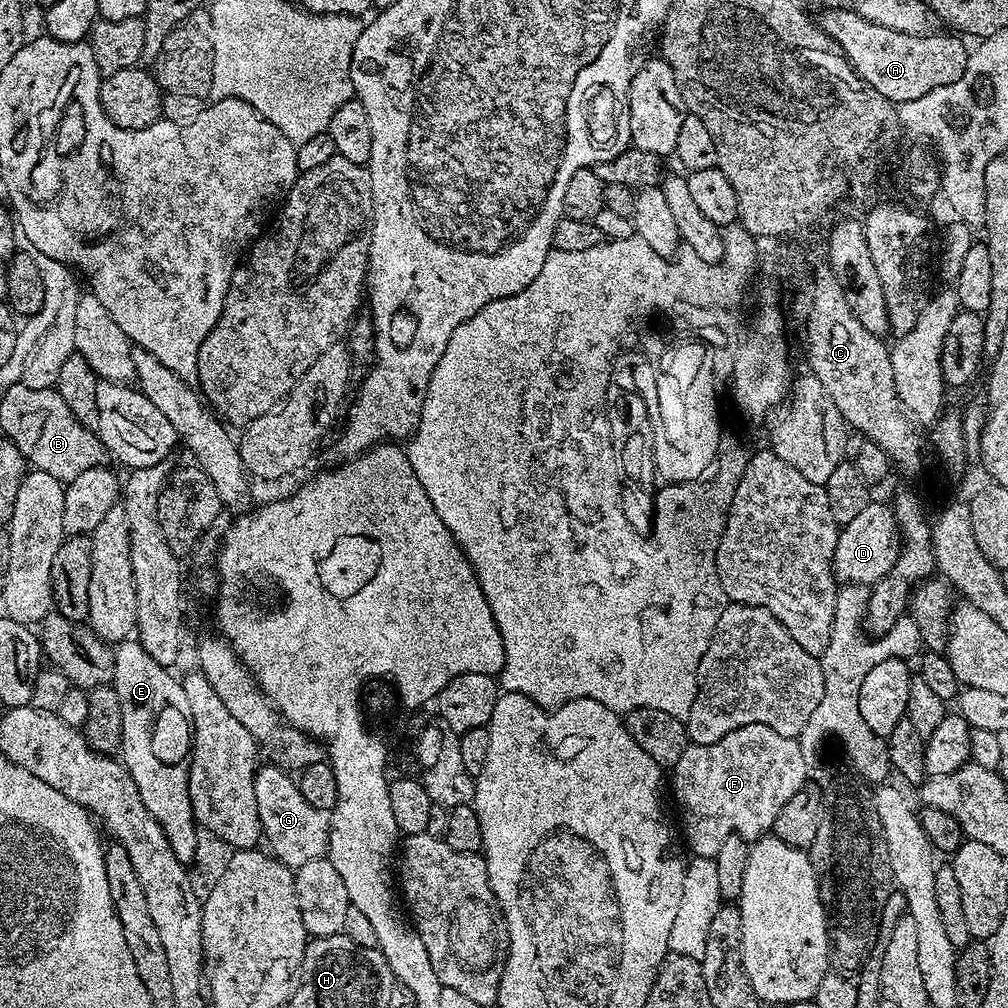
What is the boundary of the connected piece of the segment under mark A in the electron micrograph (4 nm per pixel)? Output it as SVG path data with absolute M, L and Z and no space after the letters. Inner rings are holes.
M832 8L818 17L818 25L837 46L837 49L846 59L848 65L866 88L872 88L882 98L899 106L909 104L912 100L920 100L930 90L938 90L943 84L949 84L959 76L964 68L966 59L965 41L959 35L928 36L919 32L899 32L898 30L886 30L884 26L871 24L868 20L857 15L854 10L848 12L844 8Z

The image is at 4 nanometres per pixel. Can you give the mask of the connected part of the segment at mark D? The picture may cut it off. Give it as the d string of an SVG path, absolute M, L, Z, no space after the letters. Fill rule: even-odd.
M875 502L865 504L863 510L849 524L843 525L838 533L837 544L831 551L830 572L840 579L841 585L871 585L892 567L898 555L893 513Z

